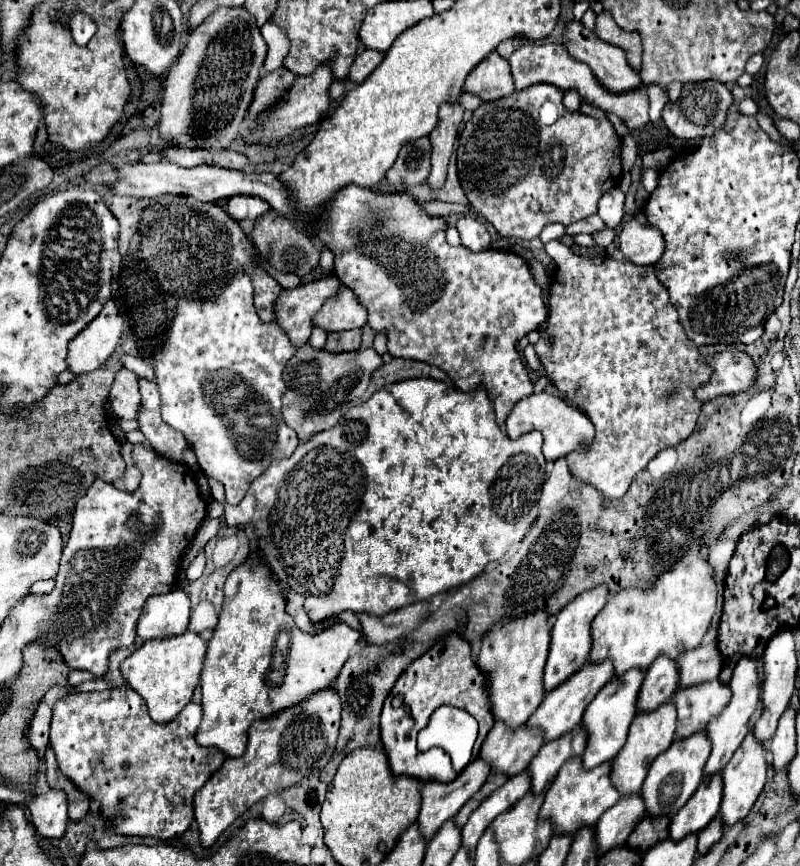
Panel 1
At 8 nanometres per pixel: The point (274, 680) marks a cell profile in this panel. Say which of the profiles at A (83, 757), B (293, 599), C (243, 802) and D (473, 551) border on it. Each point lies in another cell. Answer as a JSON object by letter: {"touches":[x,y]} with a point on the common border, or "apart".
{"A":{"touches":[202,745]},"B":{"touches":[291,615]},"C":{"touches":[275,715]},"D":{"touches":[268,571]}}

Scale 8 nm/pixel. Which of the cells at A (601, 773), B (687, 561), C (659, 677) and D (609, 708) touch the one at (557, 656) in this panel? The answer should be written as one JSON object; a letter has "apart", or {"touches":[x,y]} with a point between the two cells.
{"A":"apart","B":{"touches":[590,629]},"C":"apart","D":"apart"}

